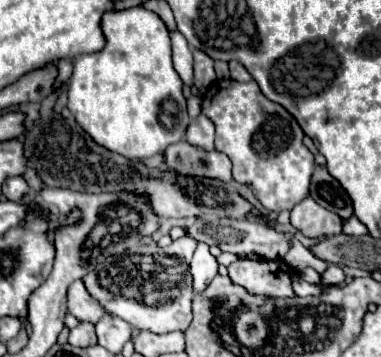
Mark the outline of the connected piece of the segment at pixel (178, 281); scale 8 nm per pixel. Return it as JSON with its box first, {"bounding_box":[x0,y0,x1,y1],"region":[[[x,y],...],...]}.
{"bounding_box":[82,235,196,333],"region":[[[186,235],[168,247],[136,245],[120,255],[106,257],[100,265],[96,265],[94,271],[84,275],[82,281],[88,293],[108,313],[122,317],[136,329],[146,329],[152,333],[170,333],[176,329],[186,331],[192,319],[194,289],[188,263],[194,249],[196,241]]]}

